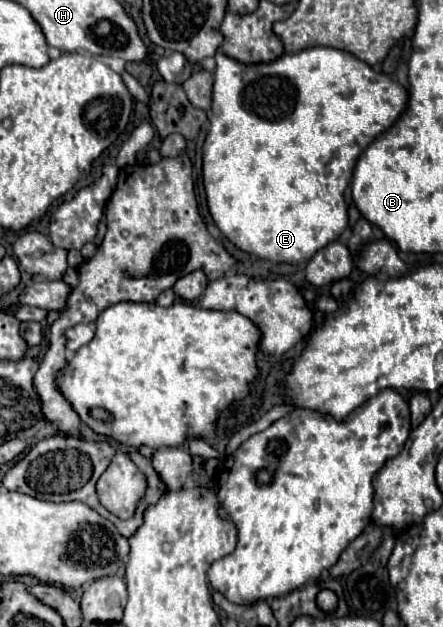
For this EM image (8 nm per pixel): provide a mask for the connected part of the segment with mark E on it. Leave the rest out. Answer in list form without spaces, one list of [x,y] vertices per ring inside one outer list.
[[[313,46],[299,52],[287,52],[277,60],[271,60],[269,64],[241,64],[239,60],[233,60],[225,56],[223,52],[215,54],[217,68],[215,68],[215,84],[213,84],[213,118],[207,132],[207,140],[203,144],[203,186],[207,192],[207,204],[209,212],[217,224],[217,228],[241,250],[255,254],[265,260],[273,262],[305,262],[311,260],[317,250],[327,246],[329,242],[337,240],[343,230],[347,228],[347,204],[345,204],[345,188],[351,180],[353,166],[359,158],[359,154],[387,128],[391,128],[405,110],[405,104],[409,100],[407,90],[393,80],[391,76],[383,72],[375,72],[369,64],[355,58],[353,54],[337,48],[327,46]]]

